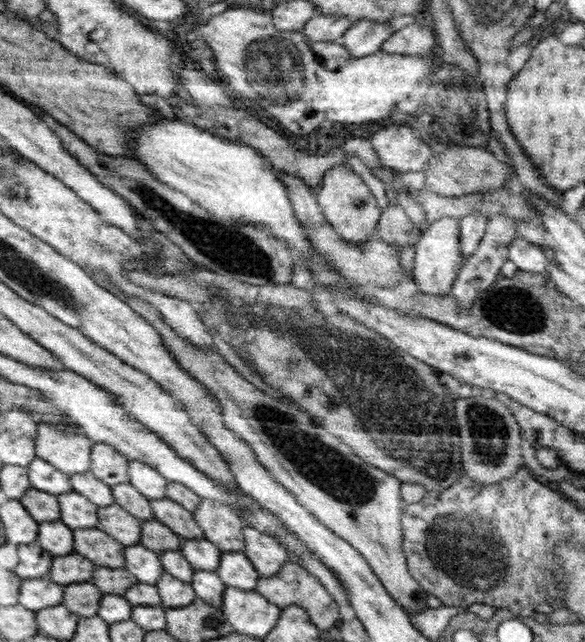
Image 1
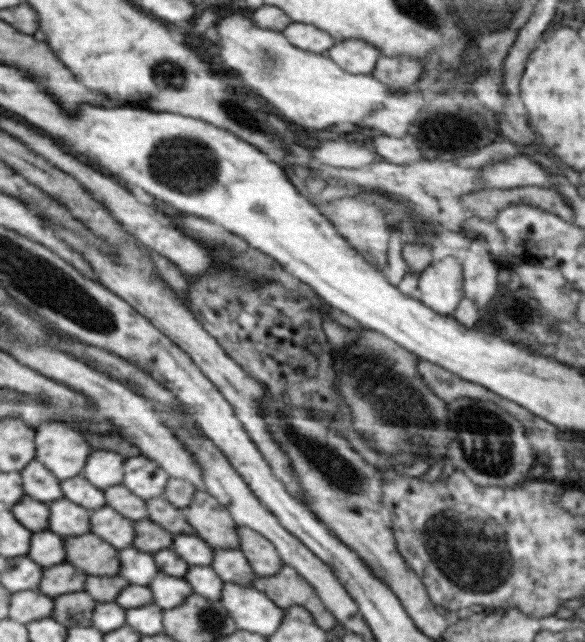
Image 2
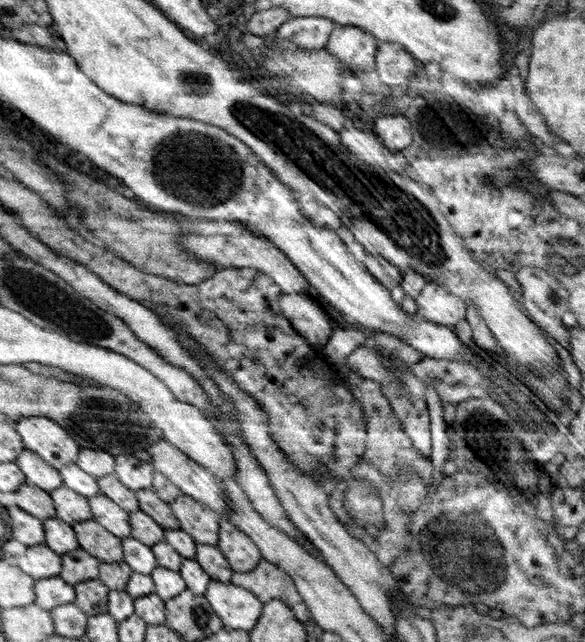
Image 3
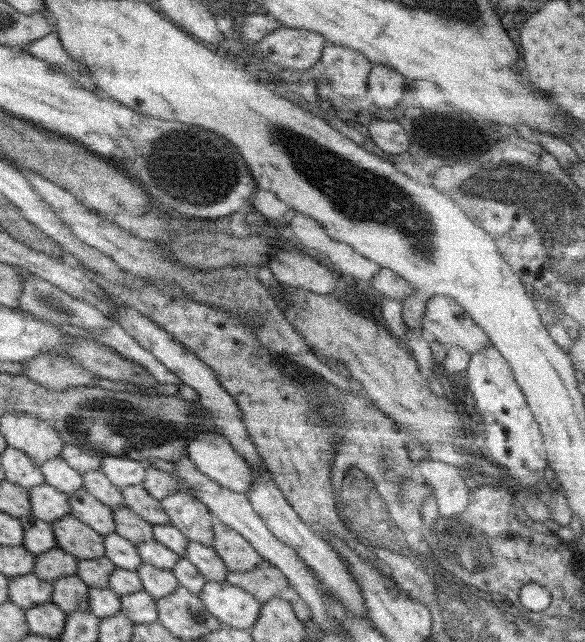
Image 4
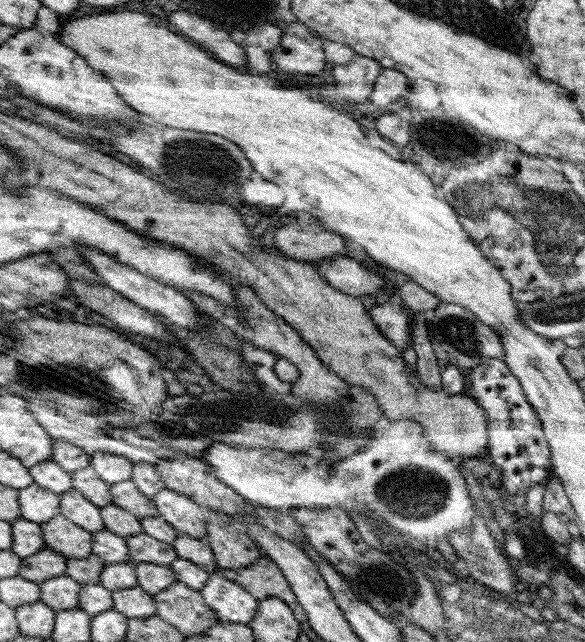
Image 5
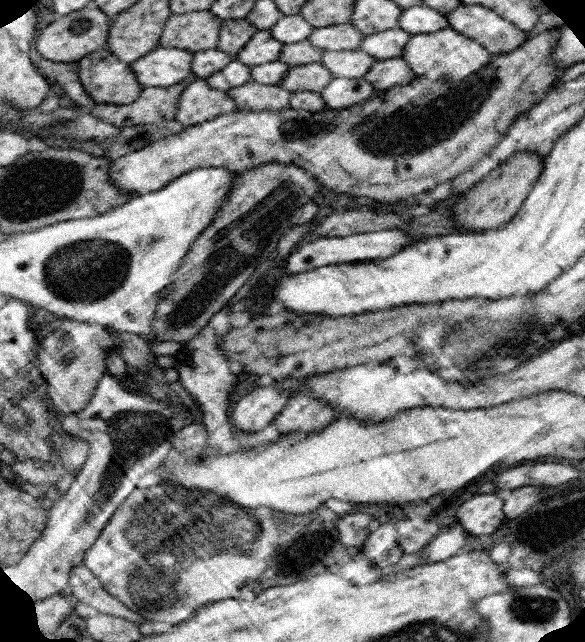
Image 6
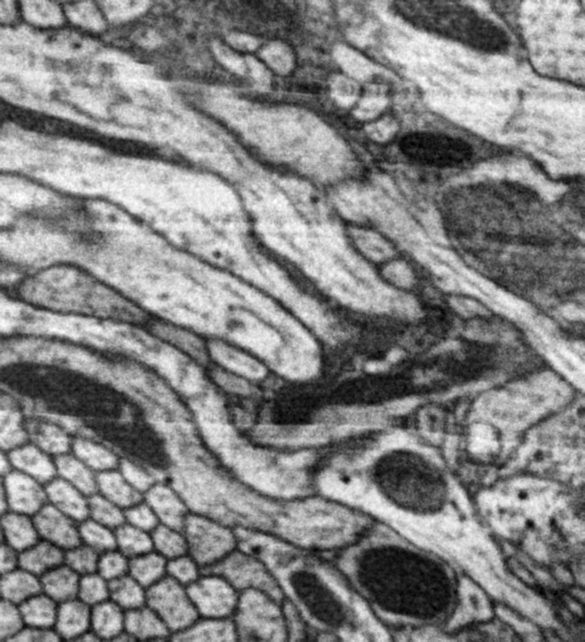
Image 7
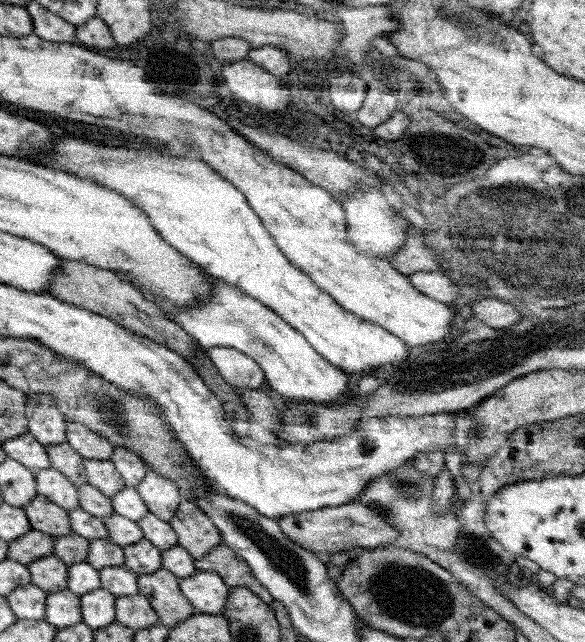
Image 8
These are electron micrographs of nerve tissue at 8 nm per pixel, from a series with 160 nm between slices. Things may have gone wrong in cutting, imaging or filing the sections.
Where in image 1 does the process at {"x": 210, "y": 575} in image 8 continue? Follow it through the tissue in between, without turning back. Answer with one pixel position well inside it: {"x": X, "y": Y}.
{"x": 251, "y": 613}

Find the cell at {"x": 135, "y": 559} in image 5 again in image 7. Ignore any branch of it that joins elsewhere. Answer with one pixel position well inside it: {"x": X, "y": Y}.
{"x": 132, "y": 542}

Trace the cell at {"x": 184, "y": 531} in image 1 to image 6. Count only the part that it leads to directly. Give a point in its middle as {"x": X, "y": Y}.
{"x": 311, "y": 77}

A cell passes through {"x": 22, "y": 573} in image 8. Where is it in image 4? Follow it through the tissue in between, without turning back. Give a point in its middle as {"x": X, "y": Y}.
{"x": 28, "y": 591}

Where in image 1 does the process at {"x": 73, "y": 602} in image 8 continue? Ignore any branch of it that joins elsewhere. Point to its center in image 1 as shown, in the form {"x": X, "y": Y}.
{"x": 92, "y": 641}

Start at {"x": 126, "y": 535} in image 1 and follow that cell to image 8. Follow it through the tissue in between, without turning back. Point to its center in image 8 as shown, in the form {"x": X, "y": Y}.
{"x": 55, "y": 485}

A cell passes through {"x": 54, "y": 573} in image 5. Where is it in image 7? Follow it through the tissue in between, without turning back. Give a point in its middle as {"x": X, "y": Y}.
{"x": 47, "y": 555}

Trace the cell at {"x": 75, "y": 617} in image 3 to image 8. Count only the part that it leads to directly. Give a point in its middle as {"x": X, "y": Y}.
{"x": 27, "y": 602}

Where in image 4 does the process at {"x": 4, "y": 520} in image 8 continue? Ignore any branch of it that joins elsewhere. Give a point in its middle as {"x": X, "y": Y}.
{"x": 39, "y": 538}

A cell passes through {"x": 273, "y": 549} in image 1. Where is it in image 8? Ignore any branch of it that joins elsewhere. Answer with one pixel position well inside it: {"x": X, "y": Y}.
{"x": 197, "y": 532}

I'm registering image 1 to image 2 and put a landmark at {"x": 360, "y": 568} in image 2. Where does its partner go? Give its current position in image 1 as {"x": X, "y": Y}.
{"x": 351, "y": 562}

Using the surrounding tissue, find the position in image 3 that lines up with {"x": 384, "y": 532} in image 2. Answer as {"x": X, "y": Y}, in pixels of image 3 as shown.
{"x": 375, "y": 531}

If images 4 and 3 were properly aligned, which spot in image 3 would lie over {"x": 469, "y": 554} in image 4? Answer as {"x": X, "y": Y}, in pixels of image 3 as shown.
{"x": 467, "y": 561}

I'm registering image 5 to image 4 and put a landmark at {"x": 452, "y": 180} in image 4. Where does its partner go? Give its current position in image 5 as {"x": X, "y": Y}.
{"x": 450, "y": 182}

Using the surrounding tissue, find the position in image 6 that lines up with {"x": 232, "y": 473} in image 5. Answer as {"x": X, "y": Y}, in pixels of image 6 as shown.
{"x": 233, "y": 169}

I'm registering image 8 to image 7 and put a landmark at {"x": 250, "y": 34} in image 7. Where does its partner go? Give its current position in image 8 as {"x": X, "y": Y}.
{"x": 246, "y": 33}

